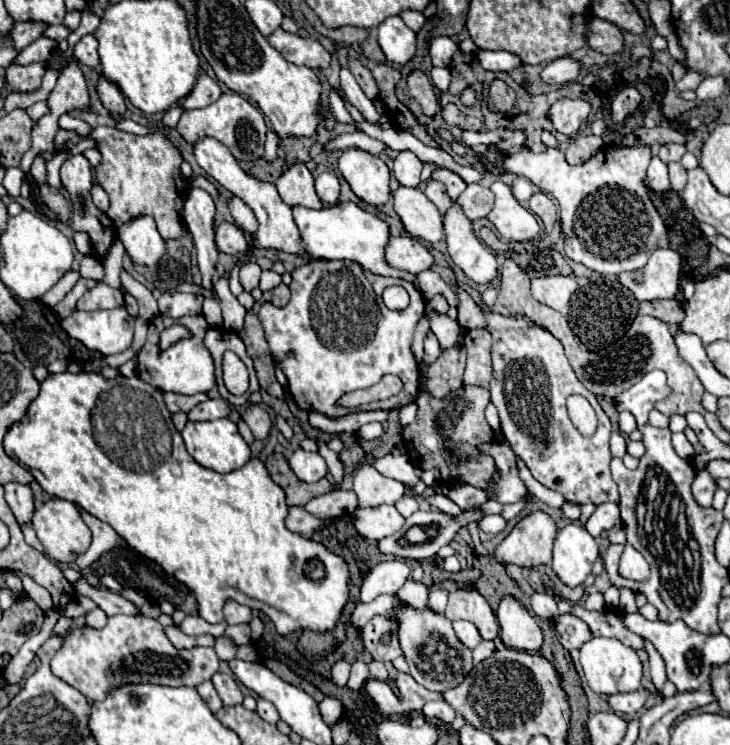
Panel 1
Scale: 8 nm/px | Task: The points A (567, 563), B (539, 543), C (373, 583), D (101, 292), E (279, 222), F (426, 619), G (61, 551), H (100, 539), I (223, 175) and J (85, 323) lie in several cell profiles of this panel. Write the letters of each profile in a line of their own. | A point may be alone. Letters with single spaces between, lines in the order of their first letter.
A
B
C
D
E I
F
G
H
J

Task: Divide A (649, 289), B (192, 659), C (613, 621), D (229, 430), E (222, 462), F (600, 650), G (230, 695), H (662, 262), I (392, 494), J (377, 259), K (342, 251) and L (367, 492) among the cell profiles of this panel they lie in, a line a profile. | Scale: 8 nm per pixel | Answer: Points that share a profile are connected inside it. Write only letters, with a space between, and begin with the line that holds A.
A H
B
C
D E
F
G
I L
J K

